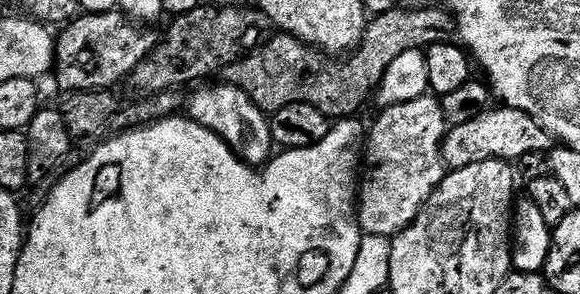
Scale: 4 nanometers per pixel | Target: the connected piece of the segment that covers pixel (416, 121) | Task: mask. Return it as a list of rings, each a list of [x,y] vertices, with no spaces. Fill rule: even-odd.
[[[425,96],[409,100],[407,104],[394,104],[379,111],[376,123],[370,126],[362,151],[362,173],[358,178],[358,205],[356,217],[364,234],[391,239],[412,225],[418,212],[442,184],[446,173],[444,164],[444,136],[450,127],[440,107],[440,98]]]

